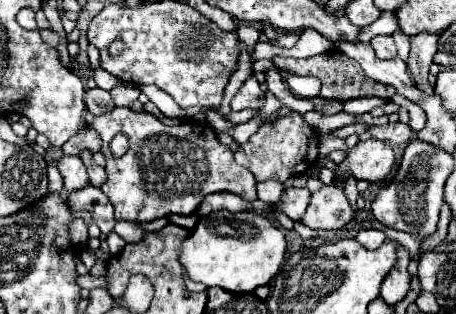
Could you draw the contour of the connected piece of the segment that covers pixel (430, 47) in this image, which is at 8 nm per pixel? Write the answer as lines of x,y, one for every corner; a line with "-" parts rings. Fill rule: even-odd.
421,33
419,37
411,37
407,69
417,89
421,89
427,95
433,95
433,87
429,85
427,77
429,77
429,67
433,63
433,55
437,51
437,39
439,37
427,37
427,33

